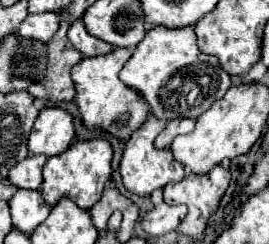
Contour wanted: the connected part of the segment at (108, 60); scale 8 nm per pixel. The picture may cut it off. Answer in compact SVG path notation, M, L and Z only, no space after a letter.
M115 48L107 56L97 56L97 58L83 58L71 72L73 82L75 82L75 104L81 112L83 126L89 130L105 130L111 136L115 136L121 142L127 142L129 136L145 122L149 114L149 106L141 98L139 92L133 88L125 86L119 80L119 72L129 60L131 52L125 48Z

